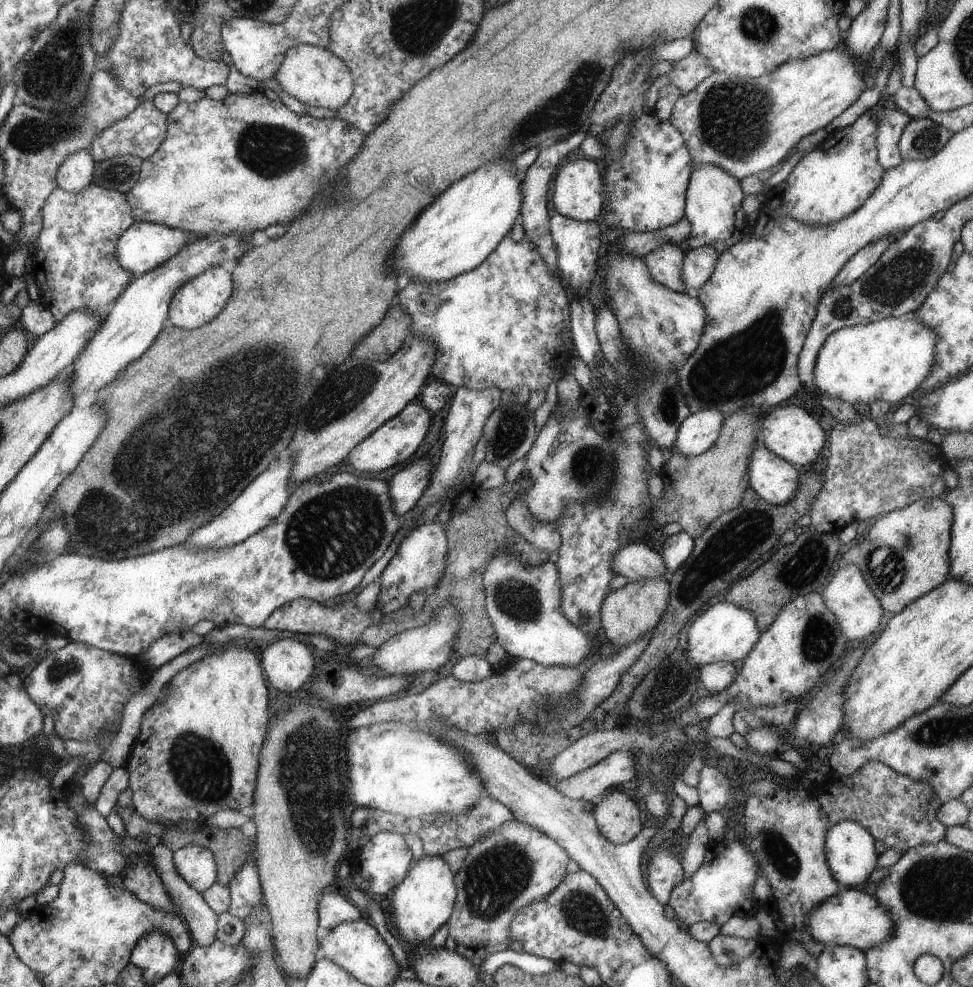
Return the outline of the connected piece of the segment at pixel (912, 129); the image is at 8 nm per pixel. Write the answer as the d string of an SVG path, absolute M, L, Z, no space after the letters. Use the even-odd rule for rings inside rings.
M912 119L899 140L902 157L922 161L933 157L952 138L953 133L932 119Z

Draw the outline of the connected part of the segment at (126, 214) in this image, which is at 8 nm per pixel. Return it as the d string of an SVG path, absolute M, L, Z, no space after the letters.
M92 184L79 193L69 193L58 186L48 196L42 213L43 230L37 239L36 254L30 265L30 274L40 289L38 304L52 313L56 325L74 311L88 311L95 317L104 318L115 300L134 282L133 272L121 265L117 255L117 244L123 232L136 222L127 193L98 184Z

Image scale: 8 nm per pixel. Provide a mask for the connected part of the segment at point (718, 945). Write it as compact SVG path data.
M720 933L712 938L708 946L716 964L721 967L734 967L752 954L758 946L758 938L745 939Z

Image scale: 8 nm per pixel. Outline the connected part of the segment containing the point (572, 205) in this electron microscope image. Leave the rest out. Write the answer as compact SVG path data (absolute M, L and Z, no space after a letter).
M582 158L568 162L560 169L552 187L553 210L574 220L592 222L601 218L606 204L606 188L602 164Z

